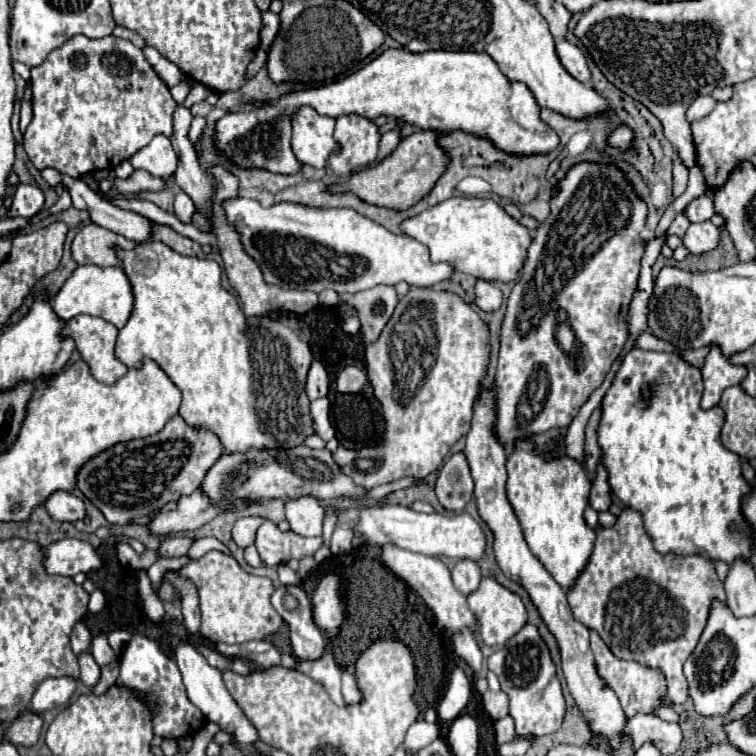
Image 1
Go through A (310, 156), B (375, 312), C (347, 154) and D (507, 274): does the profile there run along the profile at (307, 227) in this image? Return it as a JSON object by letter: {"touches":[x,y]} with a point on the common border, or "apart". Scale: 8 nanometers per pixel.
{"A":"apart","B":{"touches":[367,289]},"C":"apart","D":{"touches":[429,254]}}

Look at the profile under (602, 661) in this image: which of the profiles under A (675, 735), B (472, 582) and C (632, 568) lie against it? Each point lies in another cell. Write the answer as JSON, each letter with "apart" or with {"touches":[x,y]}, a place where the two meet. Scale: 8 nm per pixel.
{"A":{"touches":[640,712]},"B":"apart","C":{"touches":[632,660]}}

